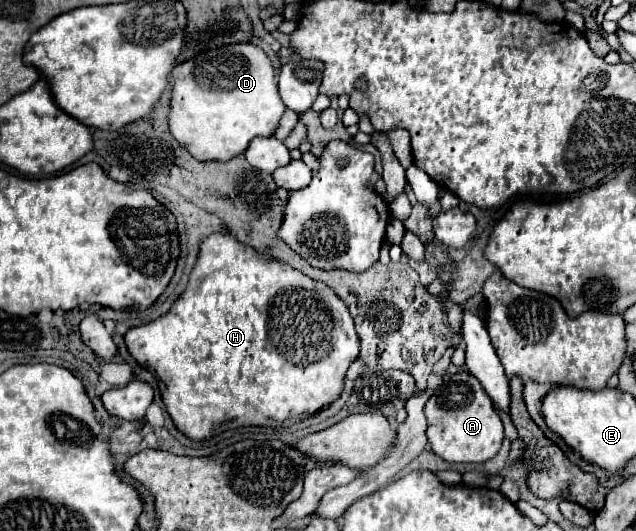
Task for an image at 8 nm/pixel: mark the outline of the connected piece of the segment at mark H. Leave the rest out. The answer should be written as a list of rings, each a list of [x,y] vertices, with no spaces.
[[[218,231],[212,235],[206,235],[200,239],[198,245],[198,259],[196,265],[188,277],[188,285],[184,289],[184,293],[172,303],[170,311],[146,325],[140,327],[132,327],[126,335],[124,335],[128,353],[146,369],[156,371],[158,379],[158,387],[166,411],[170,413],[174,425],[192,439],[204,439],[212,435],[212,429],[220,423],[232,423],[234,427],[248,427],[248,425],[262,425],[262,427],[288,427],[294,423],[300,423],[302,419],[308,419],[310,415],[314,415],[316,411],[328,407],[330,403],[334,403],[344,387],[344,375],[346,369],[350,367],[350,363],[356,359],[360,347],[358,347],[358,335],[354,331],[354,321],[346,309],[346,305],[342,303],[340,297],[334,295],[334,291],[320,283],[314,281],[310,277],[306,277],[302,271],[290,267],[286,261],[274,259],[270,255],[260,255],[254,247],[244,245],[242,241],[238,241],[236,237],[232,237],[226,231]]]

